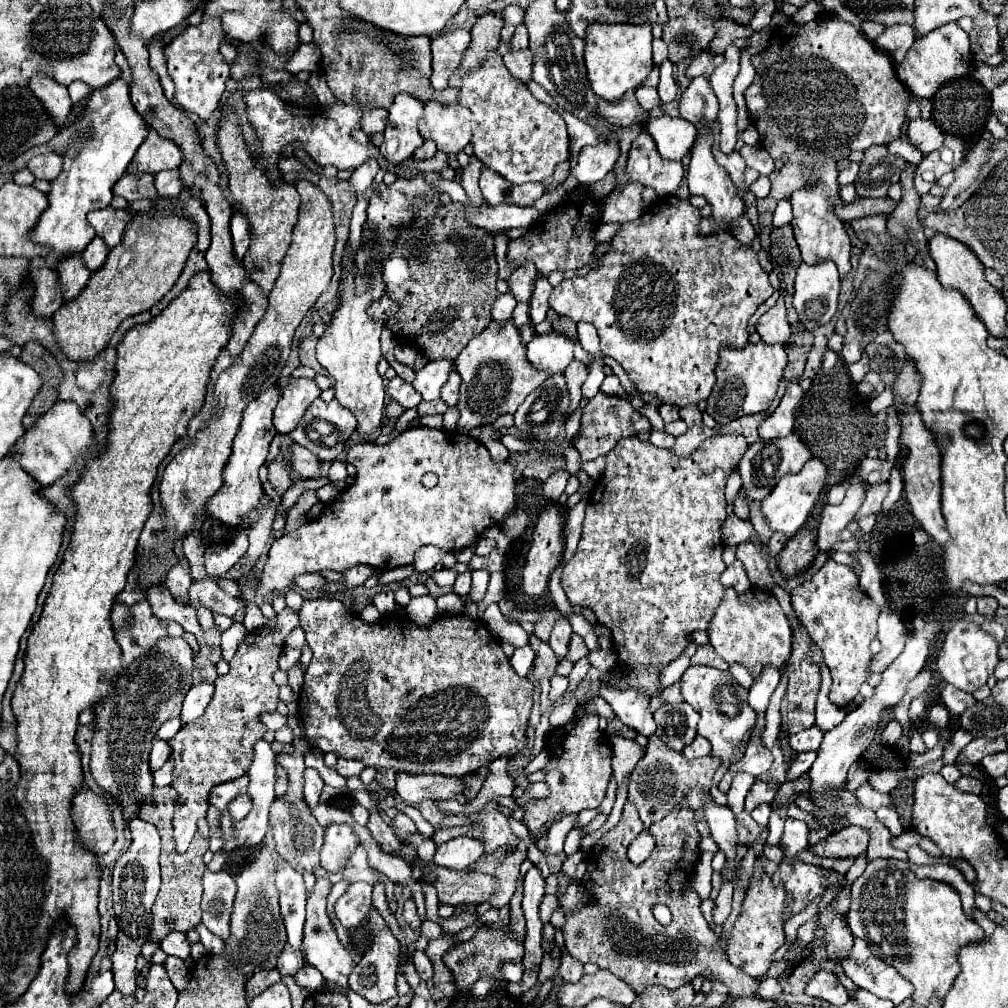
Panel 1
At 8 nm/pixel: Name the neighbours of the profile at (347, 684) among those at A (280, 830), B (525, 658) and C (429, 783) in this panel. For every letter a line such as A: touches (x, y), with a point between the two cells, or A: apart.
A: touches (304, 732)
B: touches (514, 670)
C: touches (428, 773)

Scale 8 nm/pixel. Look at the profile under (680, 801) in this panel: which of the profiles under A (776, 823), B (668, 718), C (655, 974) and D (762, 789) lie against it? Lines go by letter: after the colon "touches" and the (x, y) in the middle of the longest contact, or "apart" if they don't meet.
A: apart
B: touches (666, 744)
C: touches (663, 817)
D: apart

